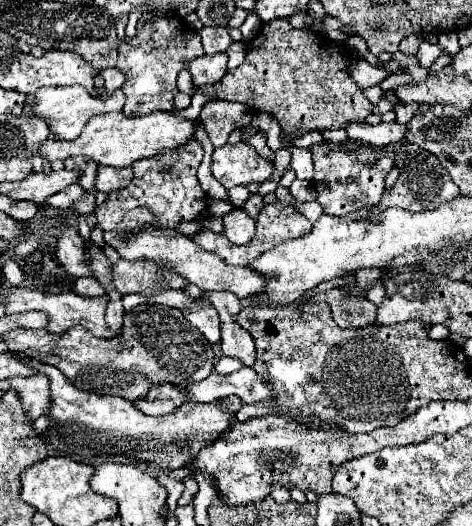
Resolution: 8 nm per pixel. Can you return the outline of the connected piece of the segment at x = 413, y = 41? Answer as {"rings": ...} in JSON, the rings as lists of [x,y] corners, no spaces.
{"rings":[[[411,34],[411,36],[407,36],[407,38],[401,40],[399,50],[405,52],[405,54],[417,54],[421,42],[423,42],[423,36],[419,36],[419,34]]]}

